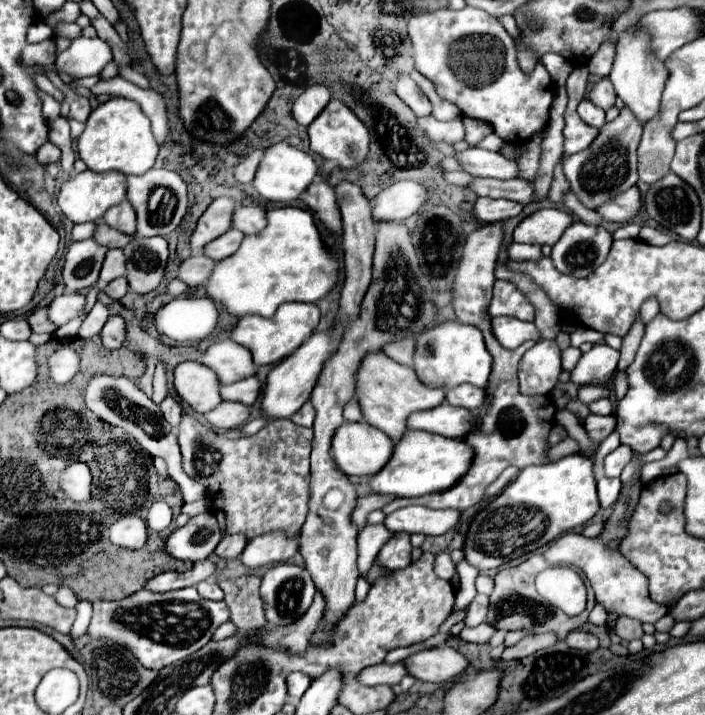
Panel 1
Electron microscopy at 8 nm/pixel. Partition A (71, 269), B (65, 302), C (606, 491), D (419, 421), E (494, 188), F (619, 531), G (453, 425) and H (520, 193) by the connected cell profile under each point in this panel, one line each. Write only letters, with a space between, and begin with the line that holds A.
A
B
C
D G
E H
F

